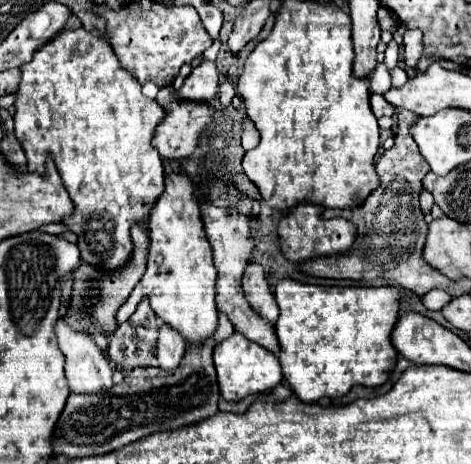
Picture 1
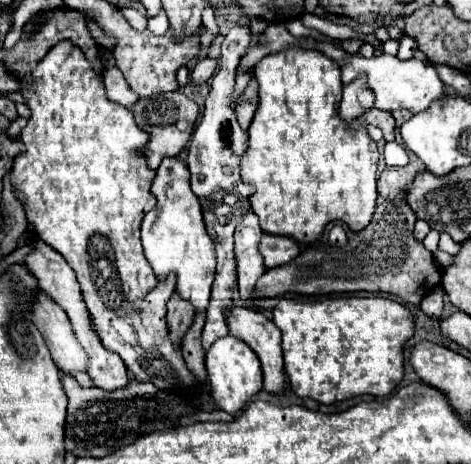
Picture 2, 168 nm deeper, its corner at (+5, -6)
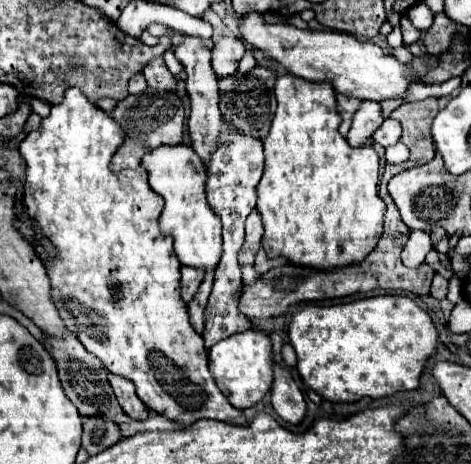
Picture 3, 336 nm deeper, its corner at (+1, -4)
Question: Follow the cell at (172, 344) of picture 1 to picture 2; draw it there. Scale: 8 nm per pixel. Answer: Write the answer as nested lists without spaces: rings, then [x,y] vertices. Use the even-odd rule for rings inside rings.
[[[172,296],[168,300],[168,314],[166,314],[166,322],[168,322],[168,332],[170,332],[170,340],[174,344],[174,348],[180,346],[184,334],[188,332],[190,324],[194,322],[194,310],[190,304],[186,304],[186,300],[182,300],[180,296]]]

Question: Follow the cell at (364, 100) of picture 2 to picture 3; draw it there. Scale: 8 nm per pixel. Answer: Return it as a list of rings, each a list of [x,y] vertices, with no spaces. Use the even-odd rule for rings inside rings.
[[[364,100],[358,108],[358,112],[354,114],[354,122],[352,122],[352,128],[346,136],[348,144],[352,148],[362,148],[366,144],[368,138],[372,138],[372,134],[380,128],[380,124],[384,122],[382,114],[380,114],[380,106],[378,102],[370,102],[370,100]]]

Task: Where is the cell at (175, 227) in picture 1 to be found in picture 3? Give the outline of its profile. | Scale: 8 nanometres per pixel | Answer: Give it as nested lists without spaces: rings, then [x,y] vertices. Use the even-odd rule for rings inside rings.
[[[160,146],[150,154],[142,156],[140,166],[148,172],[150,188],[160,194],[166,202],[160,216],[162,234],[174,238],[174,250],[182,264],[198,268],[202,272],[212,272],[222,256],[222,222],[210,210],[206,202],[206,166],[194,154],[192,146]]]

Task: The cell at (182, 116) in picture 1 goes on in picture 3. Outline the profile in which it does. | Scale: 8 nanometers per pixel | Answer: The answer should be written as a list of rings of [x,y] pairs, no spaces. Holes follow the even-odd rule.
[[[144,90],[140,94],[130,94],[128,98],[120,100],[116,108],[110,112],[122,130],[126,132],[126,142],[114,154],[110,168],[114,172],[124,168],[140,168],[140,160],[146,152],[162,146],[162,144],[180,144],[182,142],[182,128],[184,128],[184,106],[180,98],[168,90]]]

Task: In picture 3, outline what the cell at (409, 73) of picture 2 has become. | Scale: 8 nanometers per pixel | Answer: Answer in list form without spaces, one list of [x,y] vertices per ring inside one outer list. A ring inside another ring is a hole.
[[[254,12],[252,14],[244,14],[238,20],[238,30],[240,30],[240,36],[244,38],[244,42],[248,42],[252,48],[258,48],[258,50],[266,52],[268,58],[280,62],[290,74],[298,74],[300,78],[306,78],[306,80],[312,80],[312,82],[330,82],[336,88],[338,94],[354,96],[354,98],[360,98],[360,100],[384,102],[388,98],[400,96],[412,84],[406,78],[406,72],[410,72],[410,74],[416,76],[416,72],[412,68],[404,66],[394,56],[386,56],[380,46],[376,46],[372,42],[362,42],[356,36],[346,34],[346,32],[334,32],[334,30],[332,32],[330,30],[300,30],[296,26],[282,24],[282,22],[270,24],[270,22],[264,20],[262,14],[254,14]]]

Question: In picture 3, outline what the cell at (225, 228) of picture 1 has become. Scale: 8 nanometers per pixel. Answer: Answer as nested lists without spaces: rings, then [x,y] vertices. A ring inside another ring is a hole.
[[[276,366],[274,374],[274,386],[272,386],[272,406],[276,414],[286,420],[288,424],[300,424],[306,416],[306,402],[298,388],[298,384],[292,380],[292,376]]]

